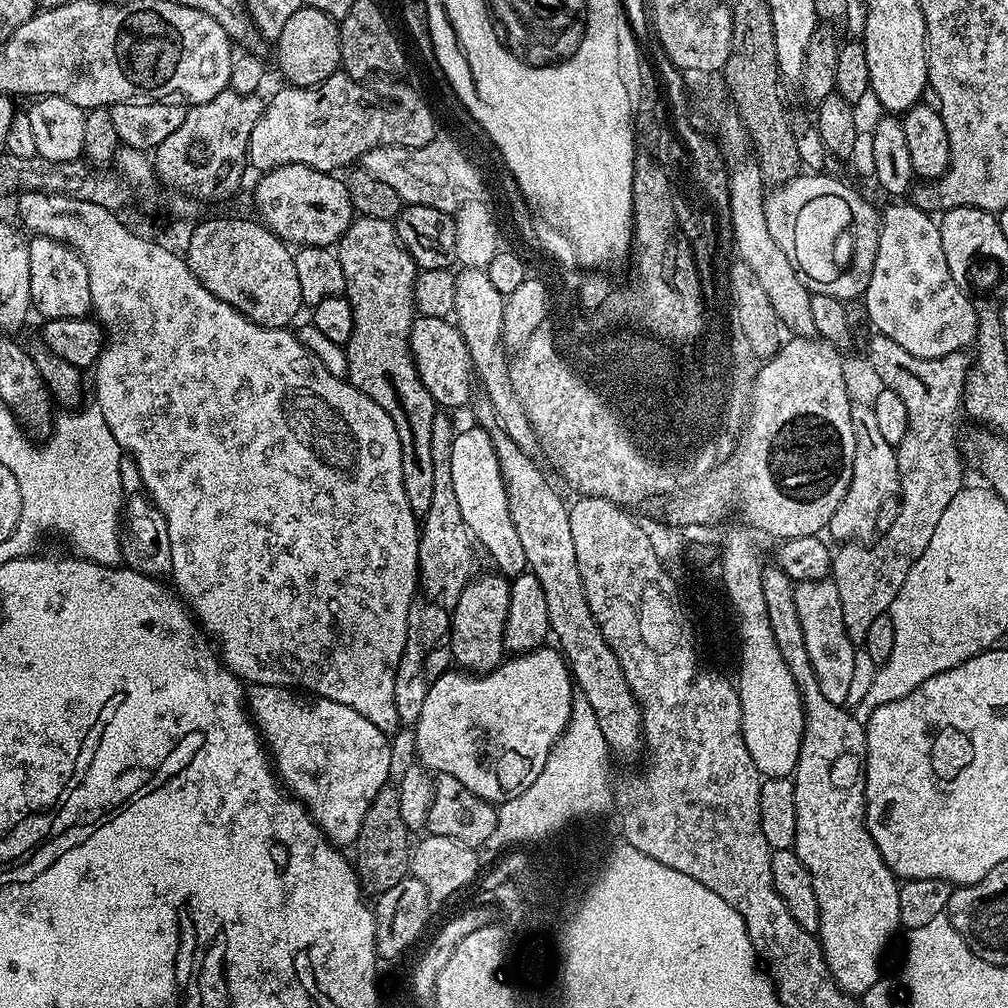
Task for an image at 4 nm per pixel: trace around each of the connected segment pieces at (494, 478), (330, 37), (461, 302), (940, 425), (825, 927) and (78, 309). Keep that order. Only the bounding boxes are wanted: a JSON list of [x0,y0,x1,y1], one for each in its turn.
[[450,427,529,578],[274,7,340,88],[454,269,537,453],[830,335,970,646],[762,567,901,994],[28,235,92,320]]

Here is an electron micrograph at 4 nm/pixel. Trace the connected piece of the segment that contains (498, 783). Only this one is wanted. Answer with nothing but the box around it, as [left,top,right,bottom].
[415,646,574,806]

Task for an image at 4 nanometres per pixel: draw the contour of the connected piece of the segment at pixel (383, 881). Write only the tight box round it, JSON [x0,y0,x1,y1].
[354,786,410,894]

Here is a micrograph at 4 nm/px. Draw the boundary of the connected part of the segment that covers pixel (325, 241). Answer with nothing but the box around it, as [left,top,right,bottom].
[255,164,354,248]

